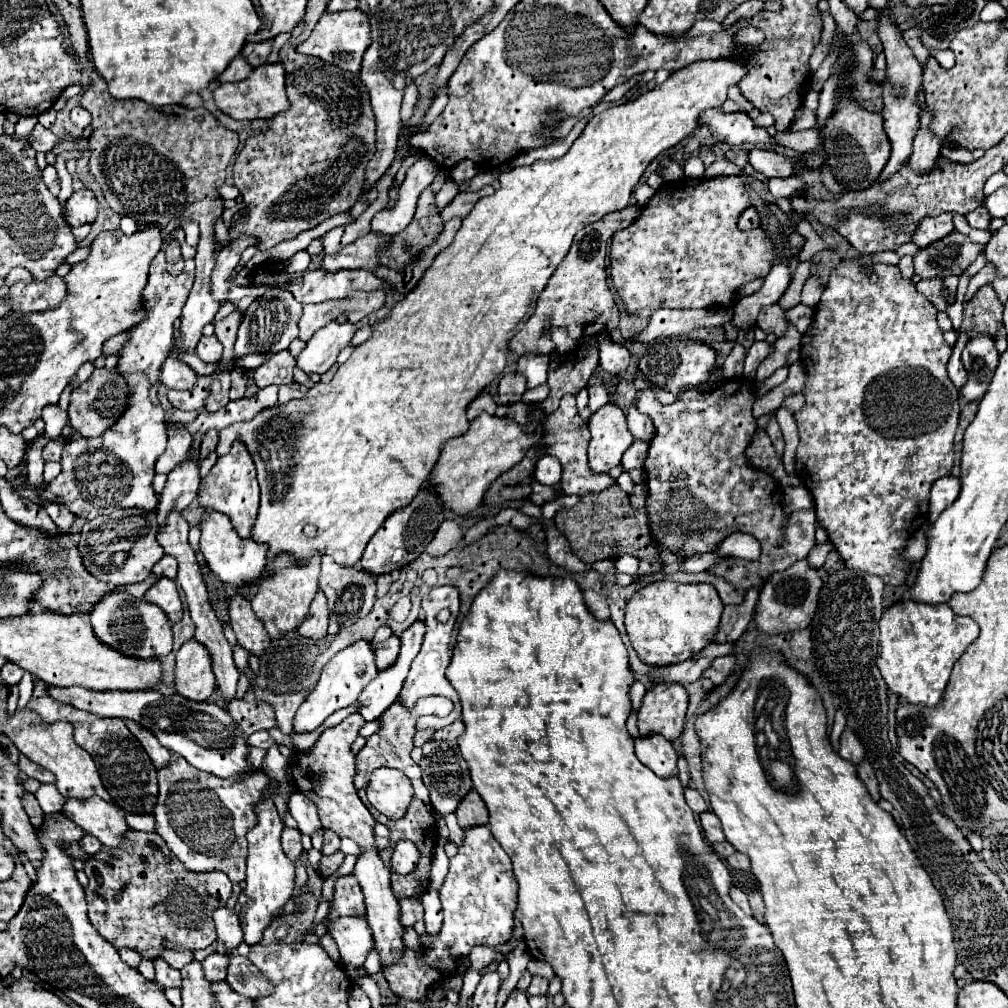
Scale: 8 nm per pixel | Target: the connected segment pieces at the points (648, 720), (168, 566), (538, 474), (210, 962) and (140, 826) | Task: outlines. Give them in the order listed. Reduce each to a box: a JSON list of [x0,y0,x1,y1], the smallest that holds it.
[[637,682,687,742],[153,556,177,578],[535,456,561,486],[201,952,231,980],[127,812,155,832]]

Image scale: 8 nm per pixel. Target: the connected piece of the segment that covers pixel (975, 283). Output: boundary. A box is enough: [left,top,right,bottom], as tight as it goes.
[964,264,996,301]

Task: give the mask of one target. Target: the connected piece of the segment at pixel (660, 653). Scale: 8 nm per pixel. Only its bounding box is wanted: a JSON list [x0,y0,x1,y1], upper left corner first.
[625,582,723,666]

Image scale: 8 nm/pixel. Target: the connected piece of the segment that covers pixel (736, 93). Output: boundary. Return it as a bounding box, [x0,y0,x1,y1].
[727,85,754,112]

